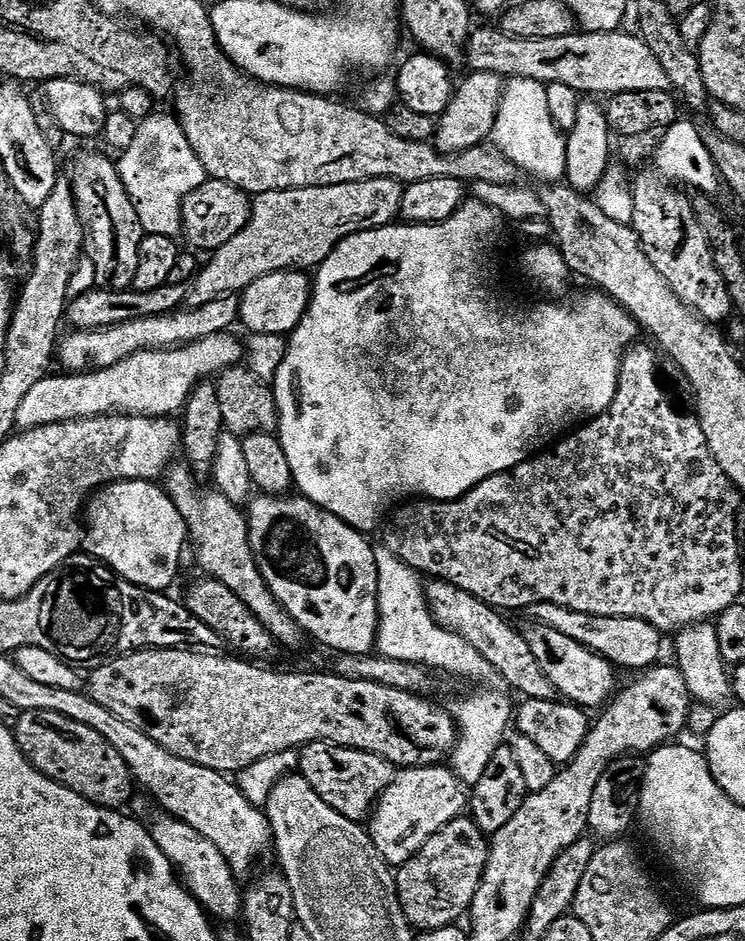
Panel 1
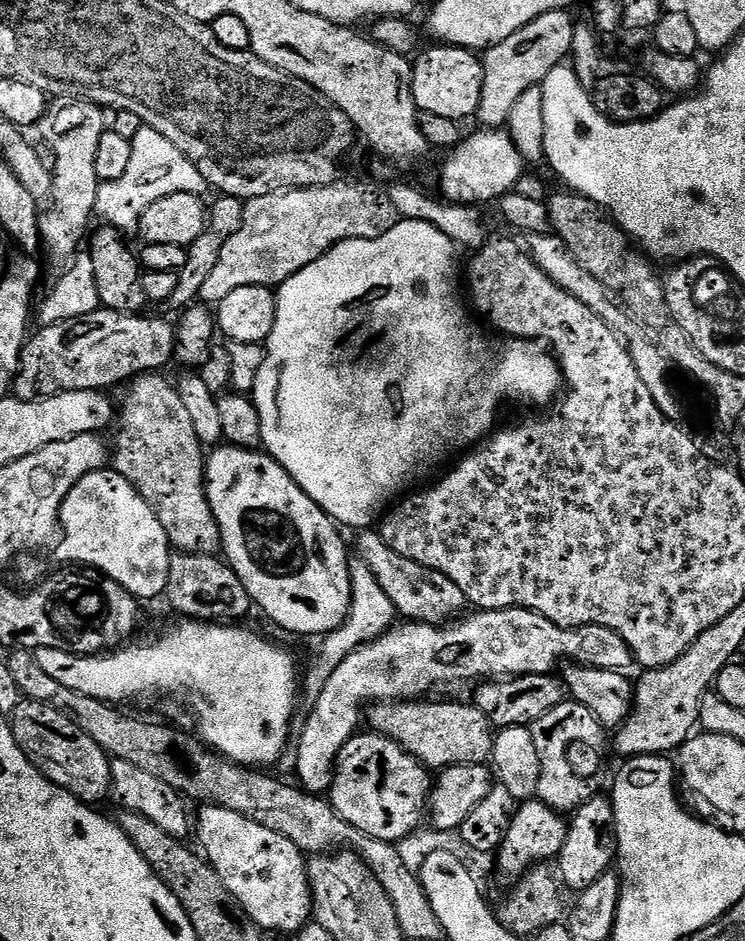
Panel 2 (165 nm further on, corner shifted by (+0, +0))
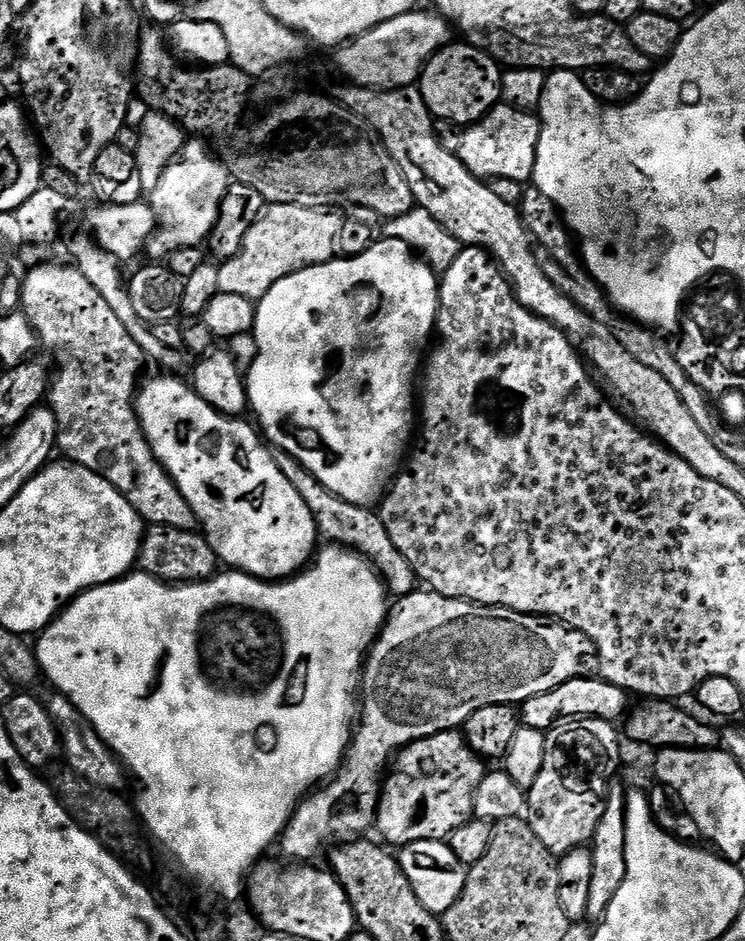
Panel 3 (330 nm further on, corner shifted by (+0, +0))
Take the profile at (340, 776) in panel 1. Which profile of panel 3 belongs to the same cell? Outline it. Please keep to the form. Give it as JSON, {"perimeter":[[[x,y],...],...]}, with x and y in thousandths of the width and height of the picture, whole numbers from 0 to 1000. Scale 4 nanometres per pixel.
{"perimeter":[[[616,777],[589,778],[577,784],[557,786],[532,800],[517,824],[503,879],[507,884],[510,880],[522,898],[600,894],[611,880],[635,870],[638,841],[651,821],[651,809],[639,802]]]}

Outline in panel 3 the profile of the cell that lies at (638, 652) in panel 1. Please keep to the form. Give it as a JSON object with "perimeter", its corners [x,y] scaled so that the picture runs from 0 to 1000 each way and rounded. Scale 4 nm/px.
{"perimeter":[[[569,625],[560,626],[552,629],[550,632],[536,634],[522,645],[522,652],[510,670],[510,675],[505,677],[503,683],[495,689],[495,694],[490,700],[486,730],[481,736],[481,768],[477,770],[472,789],[467,793],[462,809],[456,811],[456,816],[451,819],[450,825],[404,850],[403,855],[397,858],[396,863],[387,870],[381,886],[373,894],[373,901],[377,901],[392,913],[388,915],[419,916],[423,915],[419,913],[435,900],[439,902],[452,895],[466,895],[498,885],[494,883],[501,883],[505,865],[510,862],[510,840],[517,824],[532,800],[538,795],[553,791],[557,786],[577,784],[589,778],[605,778],[616,775],[636,759],[636,755],[647,755],[647,750],[663,750],[664,748],[701,749],[722,738],[733,738],[733,733],[744,733],[744,729],[754,729],[754,725],[769,723],[773,718],[791,717],[801,709],[801,706],[797,682],[792,678],[787,678],[787,674],[774,672],[772,667],[764,667],[761,663],[744,659],[738,655],[722,655],[711,650],[691,650],[683,646],[659,646],[651,642],[638,642],[630,638],[605,638],[588,632],[587,629]]]}

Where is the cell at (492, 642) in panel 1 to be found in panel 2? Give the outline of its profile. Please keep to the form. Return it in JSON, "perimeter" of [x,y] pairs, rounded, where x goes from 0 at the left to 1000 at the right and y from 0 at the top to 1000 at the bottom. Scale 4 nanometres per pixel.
{"perimeter":[[[489,563],[479,570],[483,570],[478,574],[478,582],[483,586],[479,587],[481,594],[497,601],[507,623],[518,627],[518,633],[544,660],[591,665],[616,656],[630,645],[620,627],[615,627],[615,623],[609,623],[599,610],[588,610],[588,606],[577,606],[561,597],[550,597],[550,593],[540,593],[540,589],[518,580],[509,564]]]}

